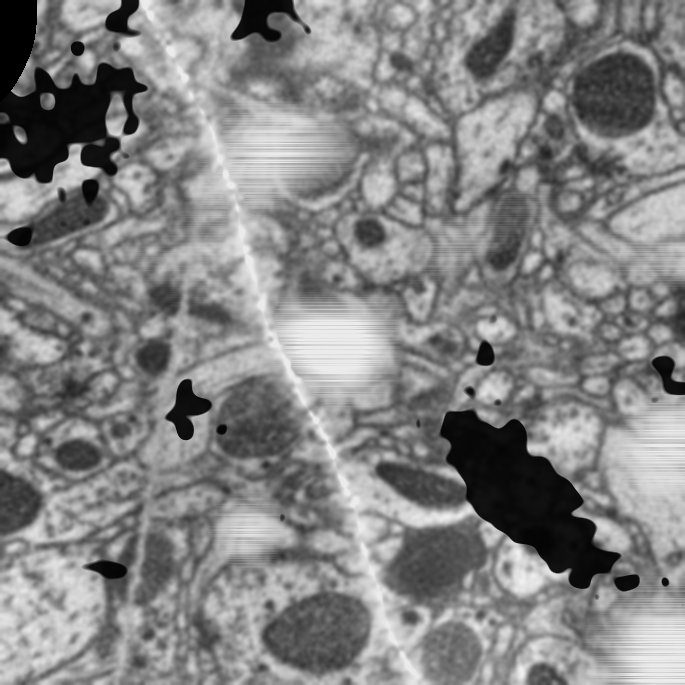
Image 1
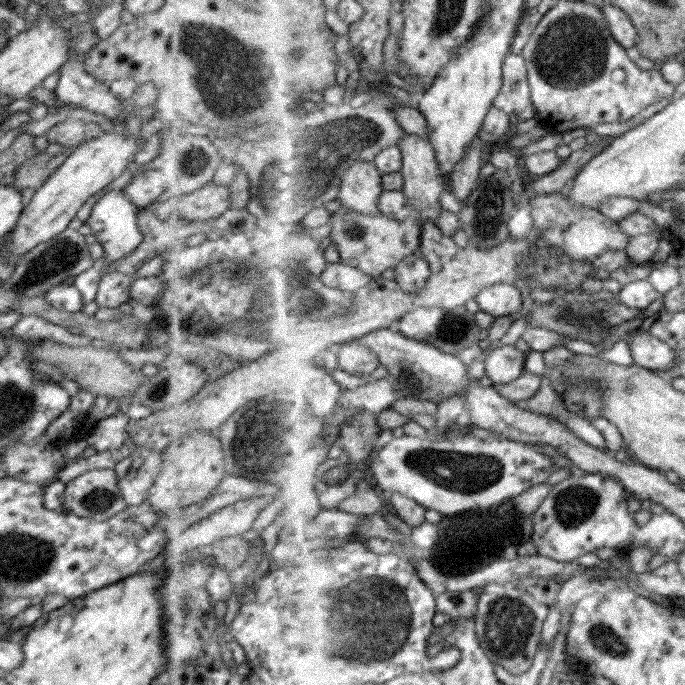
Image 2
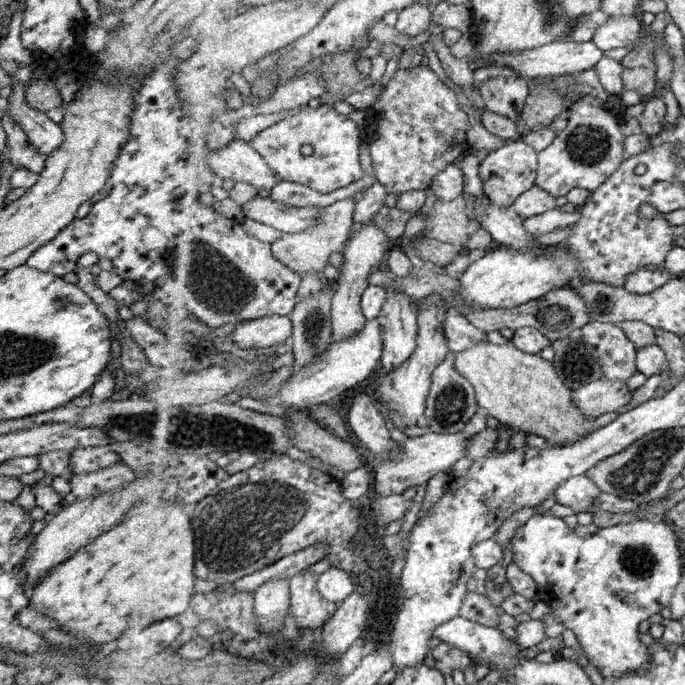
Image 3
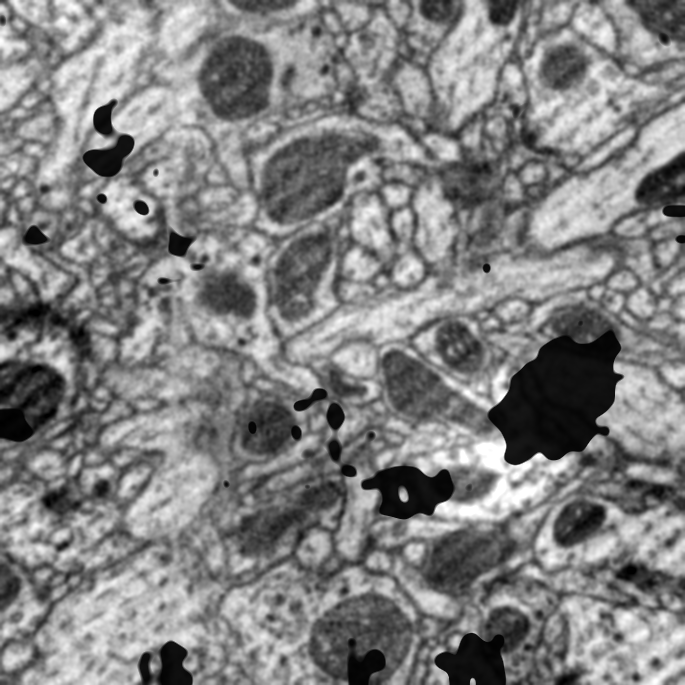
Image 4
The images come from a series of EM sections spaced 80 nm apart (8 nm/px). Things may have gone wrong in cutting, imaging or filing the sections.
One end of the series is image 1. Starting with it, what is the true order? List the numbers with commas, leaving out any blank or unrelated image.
1, 2, 4, 3

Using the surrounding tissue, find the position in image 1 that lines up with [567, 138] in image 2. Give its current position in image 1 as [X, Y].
[595, 182]

